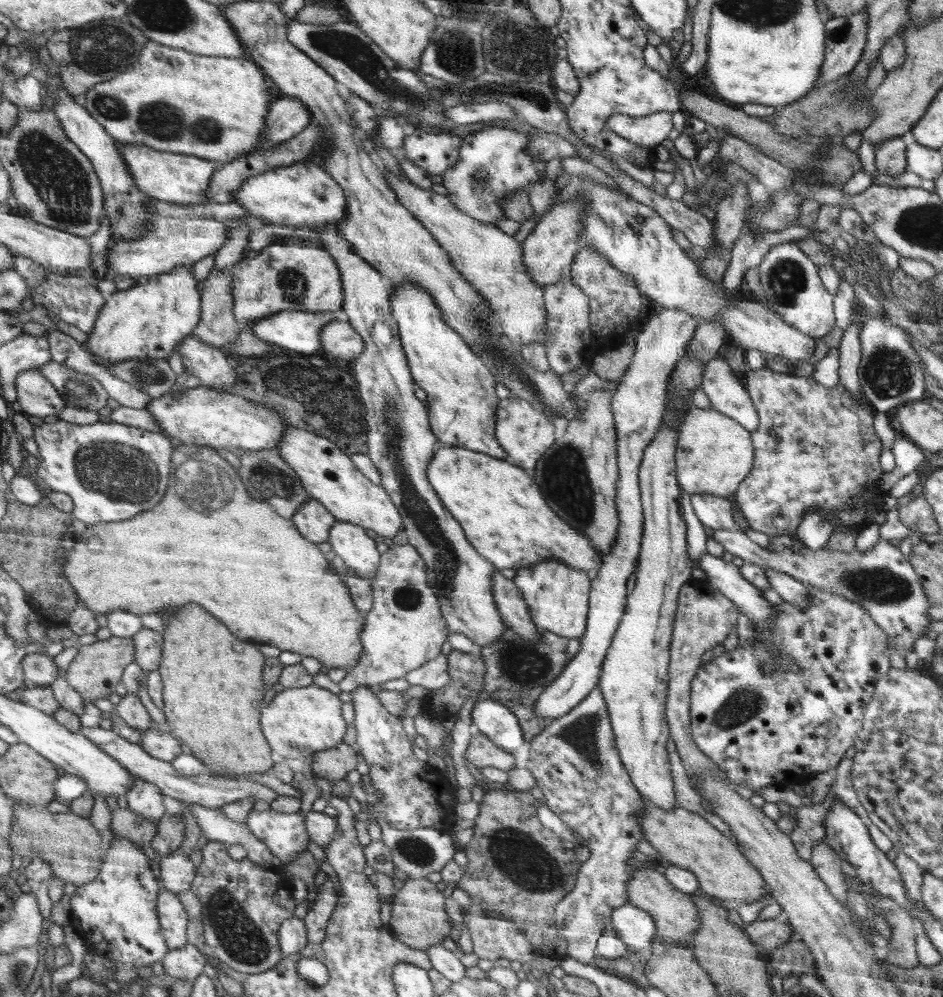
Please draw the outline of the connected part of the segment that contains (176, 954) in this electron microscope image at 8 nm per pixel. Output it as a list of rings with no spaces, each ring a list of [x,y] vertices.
[[[192,943],[171,950],[163,963],[166,972],[189,981],[195,981],[202,973],[209,972],[204,952]]]

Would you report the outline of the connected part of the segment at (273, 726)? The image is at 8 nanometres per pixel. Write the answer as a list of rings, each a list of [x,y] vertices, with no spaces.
[[[315,683],[304,688],[286,689],[276,694],[268,708],[262,710],[261,729],[269,745],[273,746],[274,752],[281,759],[313,756],[316,750],[321,752],[333,749],[342,743],[346,734],[342,704],[338,695],[316,686]]]

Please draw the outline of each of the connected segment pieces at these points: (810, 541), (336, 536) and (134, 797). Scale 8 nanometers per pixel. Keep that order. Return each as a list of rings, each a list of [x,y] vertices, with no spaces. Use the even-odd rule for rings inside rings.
[[[808,511],[798,525],[794,534],[798,540],[810,550],[823,548],[832,536],[834,525],[826,519],[820,518],[816,511]]]
[[[337,521],[329,534],[332,550],[362,578],[373,579],[380,568],[376,542],[360,525]]]
[[[142,778],[133,786],[133,789],[129,790],[127,804],[131,809],[134,809],[136,814],[145,816],[149,821],[160,822],[166,815],[166,802],[164,800],[166,800],[165,792],[157,784]]]

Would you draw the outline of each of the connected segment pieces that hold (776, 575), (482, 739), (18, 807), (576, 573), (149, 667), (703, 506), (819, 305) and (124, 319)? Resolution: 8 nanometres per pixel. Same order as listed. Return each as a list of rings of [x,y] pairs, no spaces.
[[[766,567],[766,578],[770,583],[770,588],[776,590],[783,601],[789,602],[802,610],[809,605],[809,589],[805,583],[792,578],[785,572]]]
[[[482,733],[471,737],[464,758],[466,766],[472,764],[478,770],[493,767],[508,773],[515,768],[514,756]]]
[[[18,802],[15,803],[14,816],[8,839],[16,854],[47,860],[54,867],[56,876],[79,887],[100,876],[110,844],[107,848],[104,846],[104,836],[92,820],[74,812],[54,814],[47,807]]]
[[[546,560],[538,565],[518,569],[513,581],[521,589],[538,628],[563,638],[582,639],[588,625],[589,593],[592,575],[579,568],[570,568],[559,560]]]
[[[144,628],[133,637],[137,643],[137,662],[148,672],[160,671],[164,662],[165,633]]]
[[[692,494],[691,505],[698,520],[708,531],[737,529],[732,515],[731,500],[712,494]]]
[[[792,242],[771,248],[756,268],[760,273],[767,306],[781,315],[790,326],[797,327],[799,331],[817,340],[832,330],[835,308],[832,308],[832,296],[822,286],[818,268],[812,261],[801,247]]]
[[[182,265],[174,272],[162,274],[157,277],[142,277],[136,286],[126,291],[117,291],[107,299],[107,303],[100,313],[95,331],[90,334],[88,352],[94,356],[94,360],[106,368],[112,363],[130,361],[133,358],[172,358],[177,346],[192,335],[197,326],[201,324],[203,317],[203,295],[198,288],[198,280],[194,276],[194,265]]]

